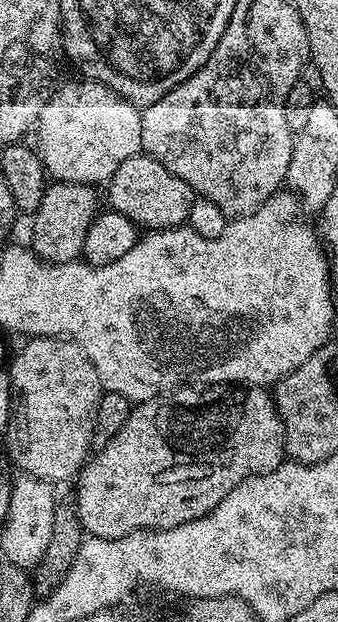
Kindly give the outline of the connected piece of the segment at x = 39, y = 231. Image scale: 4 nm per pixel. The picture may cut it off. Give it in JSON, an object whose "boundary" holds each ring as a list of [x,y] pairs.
{"boundary":[[[51,182],[41,198],[41,206],[33,213],[29,247],[36,256],[48,264],[69,264],[80,259],[85,244],[85,234],[100,211],[101,196],[89,184]]]}

